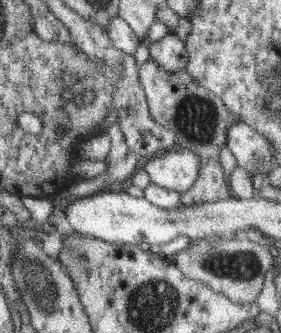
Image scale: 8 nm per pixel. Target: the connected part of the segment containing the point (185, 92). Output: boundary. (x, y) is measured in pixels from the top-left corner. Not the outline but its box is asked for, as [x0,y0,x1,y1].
[139,57,242,205]

